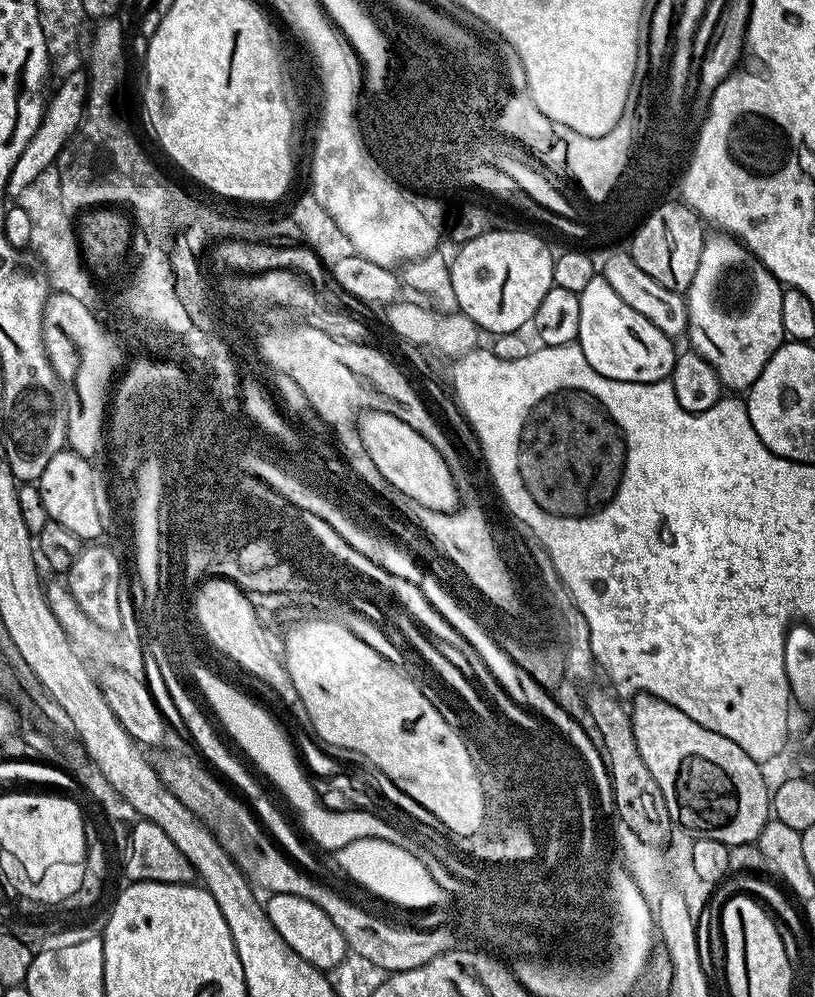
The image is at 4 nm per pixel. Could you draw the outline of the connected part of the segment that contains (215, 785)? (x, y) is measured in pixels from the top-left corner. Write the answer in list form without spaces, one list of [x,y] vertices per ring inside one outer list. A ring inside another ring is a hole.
[[[168,756],[158,764],[160,780],[164,787],[169,788],[187,809],[212,829],[219,843],[230,853],[232,860],[239,866],[252,887],[262,892],[266,890],[265,892],[270,894],[293,894],[294,897],[314,902],[329,915],[334,926],[341,930],[351,953],[367,958],[388,974],[418,969],[431,959],[440,957],[442,953],[455,949],[457,944],[453,929],[450,931],[446,928],[428,930],[396,928],[316,882],[309,873],[298,867],[276,846],[257,821],[252,820],[249,826],[240,826],[234,819],[229,818],[221,796],[225,785],[211,771],[202,768],[191,764],[184,756]]]

